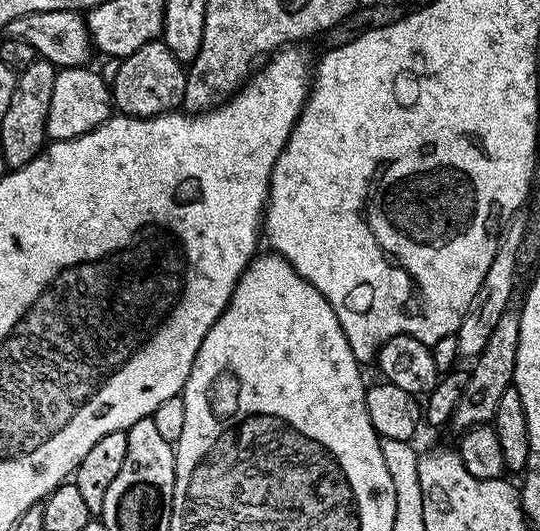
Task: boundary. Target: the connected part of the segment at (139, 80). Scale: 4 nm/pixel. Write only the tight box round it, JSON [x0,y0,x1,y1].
[110,39,186,118]

